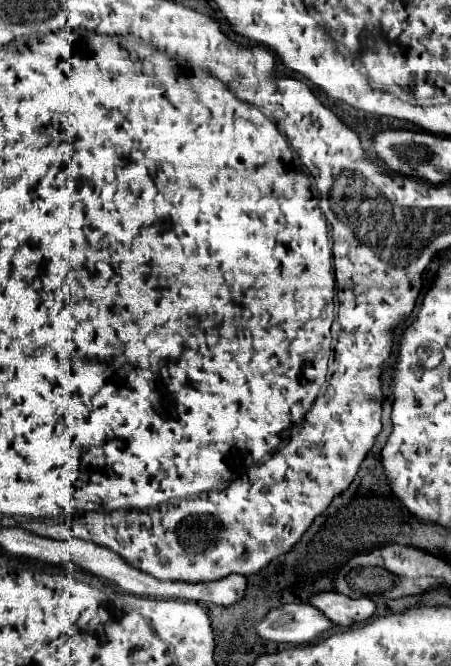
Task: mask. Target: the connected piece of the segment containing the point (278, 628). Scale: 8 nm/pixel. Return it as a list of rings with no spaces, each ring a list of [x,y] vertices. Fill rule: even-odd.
[[[284,604],[268,612],[256,626],[256,632],[266,640],[282,644],[306,644],[334,626],[336,624],[316,606],[312,608],[312,604]]]

